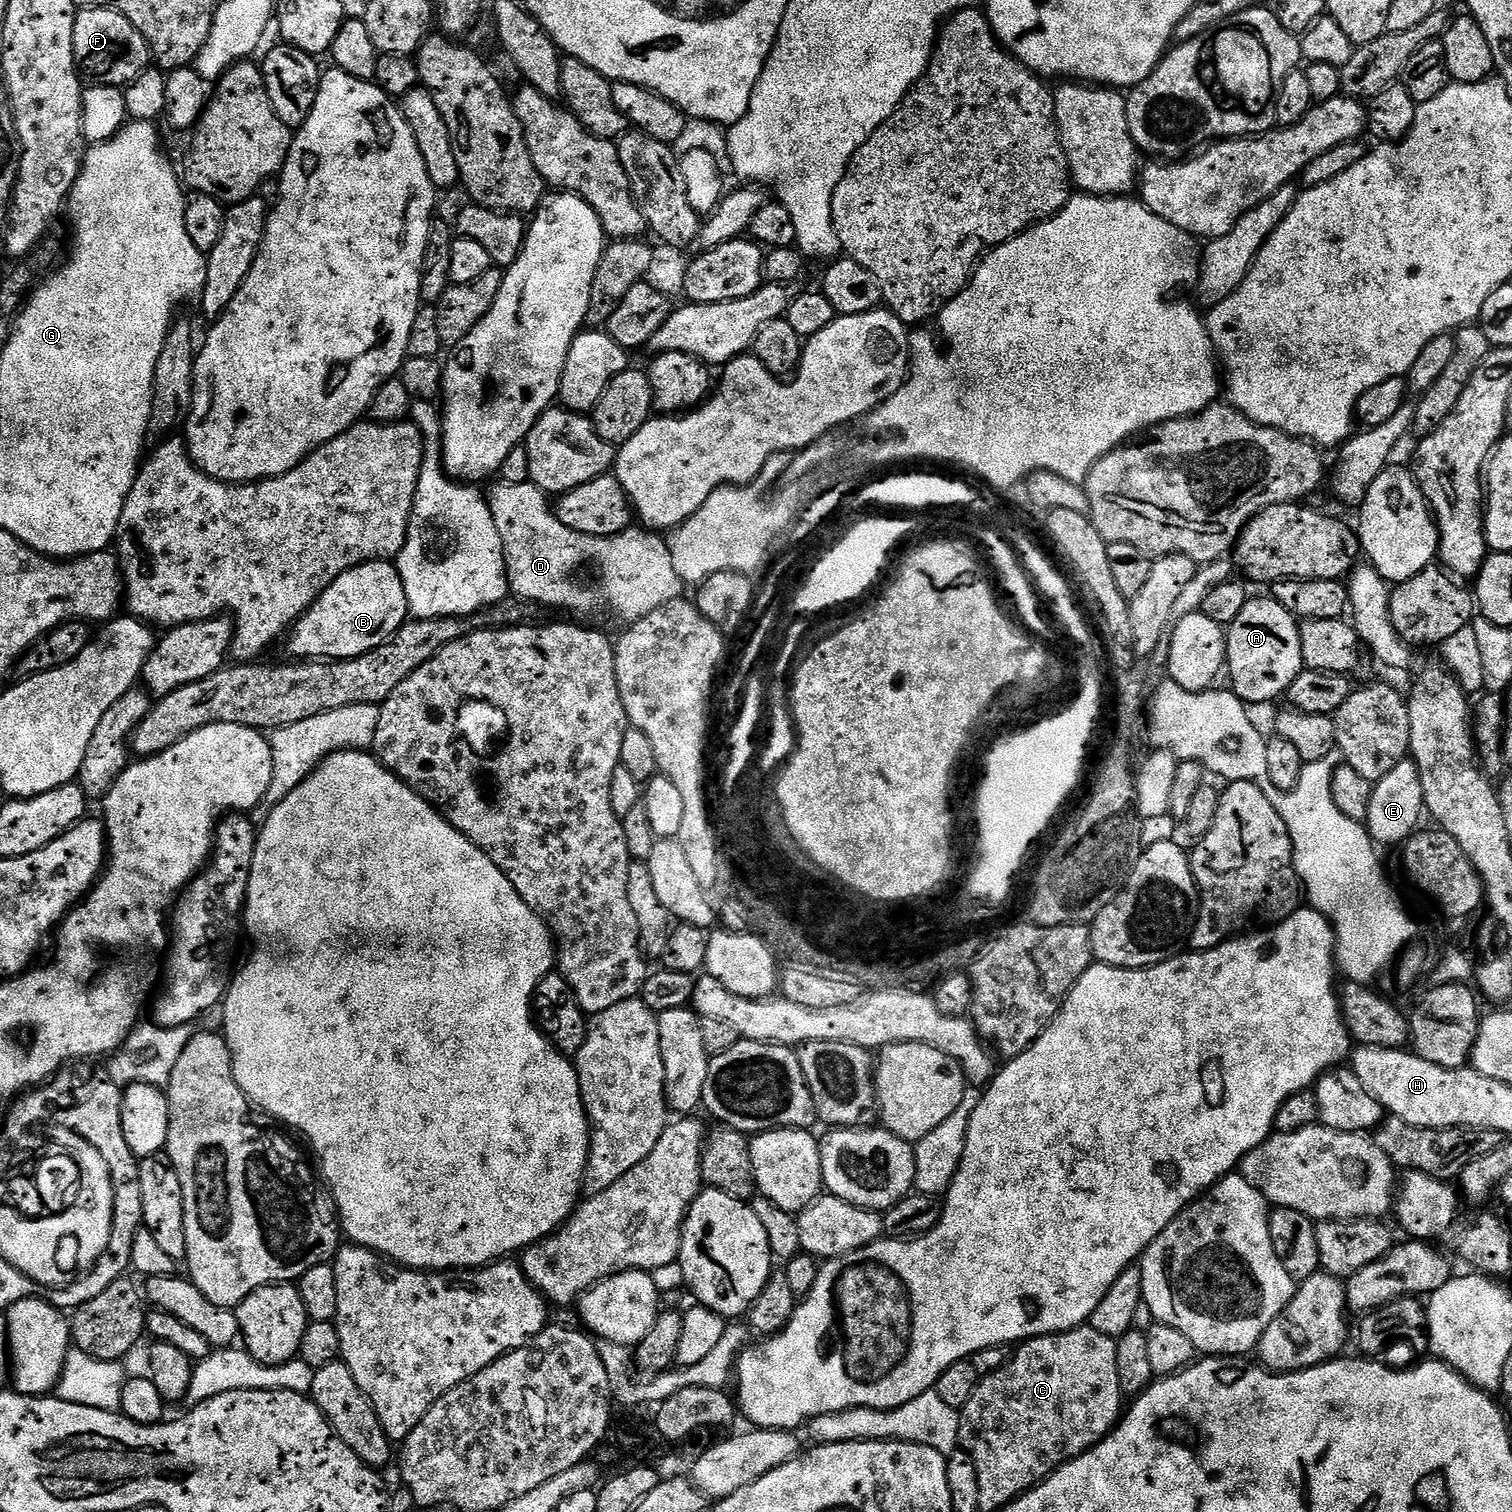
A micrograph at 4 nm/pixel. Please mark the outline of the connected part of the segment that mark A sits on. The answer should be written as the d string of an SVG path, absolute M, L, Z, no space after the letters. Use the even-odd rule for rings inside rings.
M1264 594L1257 600L1250 598L1246 606L1242 606L1238 618L1227 625L1226 635L1226 676L1232 679L1231 691L1249 706L1268 704L1279 696L1281 699L1294 678L1305 671L1300 624L1288 613L1286 606L1273 600L1271 595Z

